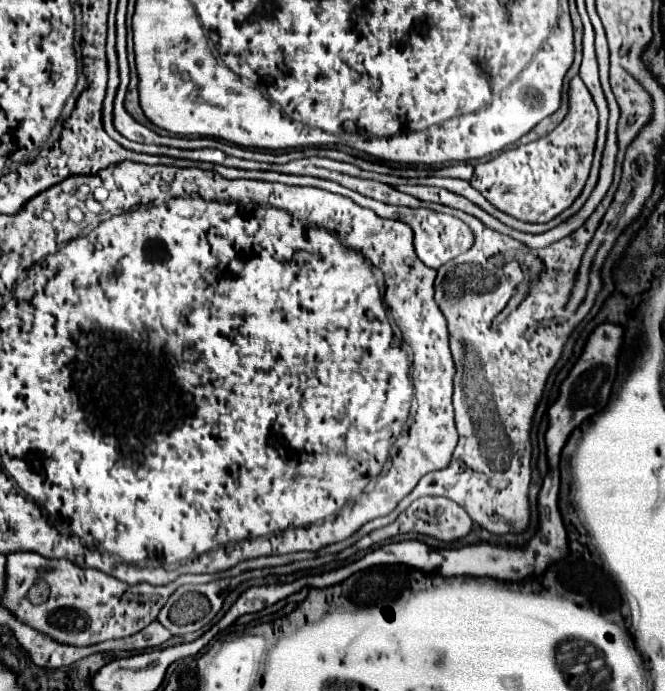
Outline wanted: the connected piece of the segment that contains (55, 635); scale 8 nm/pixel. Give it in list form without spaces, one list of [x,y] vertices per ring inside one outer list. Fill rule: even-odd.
[[[301,551],[301,553],[287,553],[287,555],[267,555],[267,557],[257,557],[257,559],[247,559],[247,561],[241,561],[241,563],[237,563],[235,567],[231,567],[231,569],[227,569],[227,571],[219,571],[219,573],[203,573],[203,575],[181,575],[179,579],[175,579],[175,581],[171,581],[171,583],[167,583],[167,585],[159,585],[159,587],[155,587],[155,585],[149,585],[149,583],[137,583],[137,585],[125,585],[125,583],[121,583],[121,581],[117,581],[117,579],[113,579],[111,575],[105,575],[105,573],[101,573],[101,571],[97,571],[97,569],[81,569],[81,567],[77,567],[77,565],[73,565],[73,563],[69,563],[67,559],[47,559],[47,557],[41,557],[39,553],[13,553],[13,555],[7,555],[7,587],[5,587],[5,591],[3,591],[3,595],[1,595],[1,599],[5,599],[5,603],[3,603],[3,607],[7,607],[21,623],[27,623],[29,627],[33,627],[35,631],[39,631],[39,633],[43,633],[43,635],[47,635],[47,637],[51,637],[51,639],[55,639],[55,641],[59,641],[59,643],[65,643],[65,645],[95,645],[95,643],[101,643],[101,641],[107,641],[107,639],[121,639],[121,637],[129,637],[129,635],[133,635],[133,633],[137,633],[137,631],[141,631],[141,629],[145,629],[151,621],[155,621],[157,619],[157,613],[159,613],[159,609],[165,605],[165,599],[179,587],[179,585],[183,585],[183,583],[209,583],[211,579],[221,579],[221,577],[233,577],[233,575],[239,575],[239,573],[243,573],[243,571],[249,571],[249,569],[261,569],[261,567],[275,567],[275,565],[285,565],[285,563],[291,563],[291,561],[297,561],[297,559],[307,559],[309,555],[313,555],[313,553],[309,553],[309,551]],[[39,581],[45,581],[45,585],[47,585],[47,589],[49,589],[49,595],[39,603],[39,605],[33,605],[33,597],[29,599],[29,593],[33,591],[33,587],[39,583]]]

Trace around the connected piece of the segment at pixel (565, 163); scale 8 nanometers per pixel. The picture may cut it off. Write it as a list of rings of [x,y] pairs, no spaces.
[[[575,75],[569,81],[569,111],[565,119],[549,135],[533,143],[507,149],[495,159],[477,163],[469,183],[499,211],[527,223],[547,223],[583,191],[591,169],[595,137],[597,107],[585,83]]]

